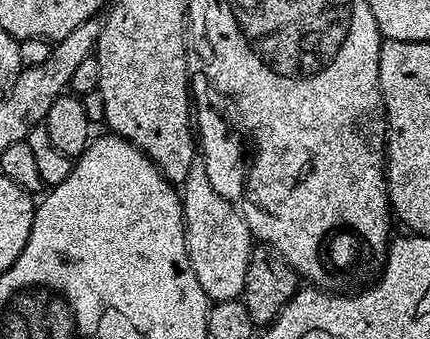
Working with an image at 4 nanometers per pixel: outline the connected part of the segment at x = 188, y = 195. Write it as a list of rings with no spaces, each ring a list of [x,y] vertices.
[[[200,158],[190,162],[190,174],[186,174],[182,185],[182,199],[188,257],[202,290],[212,302],[243,297],[246,266],[254,247],[254,237],[244,221],[243,211],[210,186],[206,166]]]

